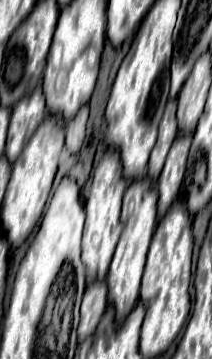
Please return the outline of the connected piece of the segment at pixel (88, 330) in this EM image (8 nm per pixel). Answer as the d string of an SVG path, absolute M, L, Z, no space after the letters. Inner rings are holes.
M87 283L83 301L81 301L81 321L79 321L79 341L93 335L103 311L107 307L107 285L101 283Z

